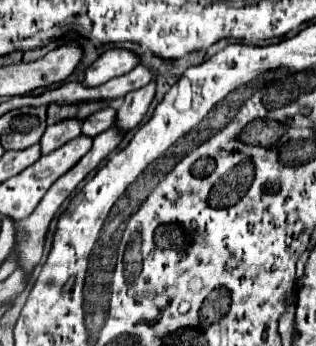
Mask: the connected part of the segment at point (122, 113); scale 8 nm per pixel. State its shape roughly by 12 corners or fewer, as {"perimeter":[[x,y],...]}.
{"perimeter":[[156,80],[126,94],[116,124],[138,126],[156,96]]}

